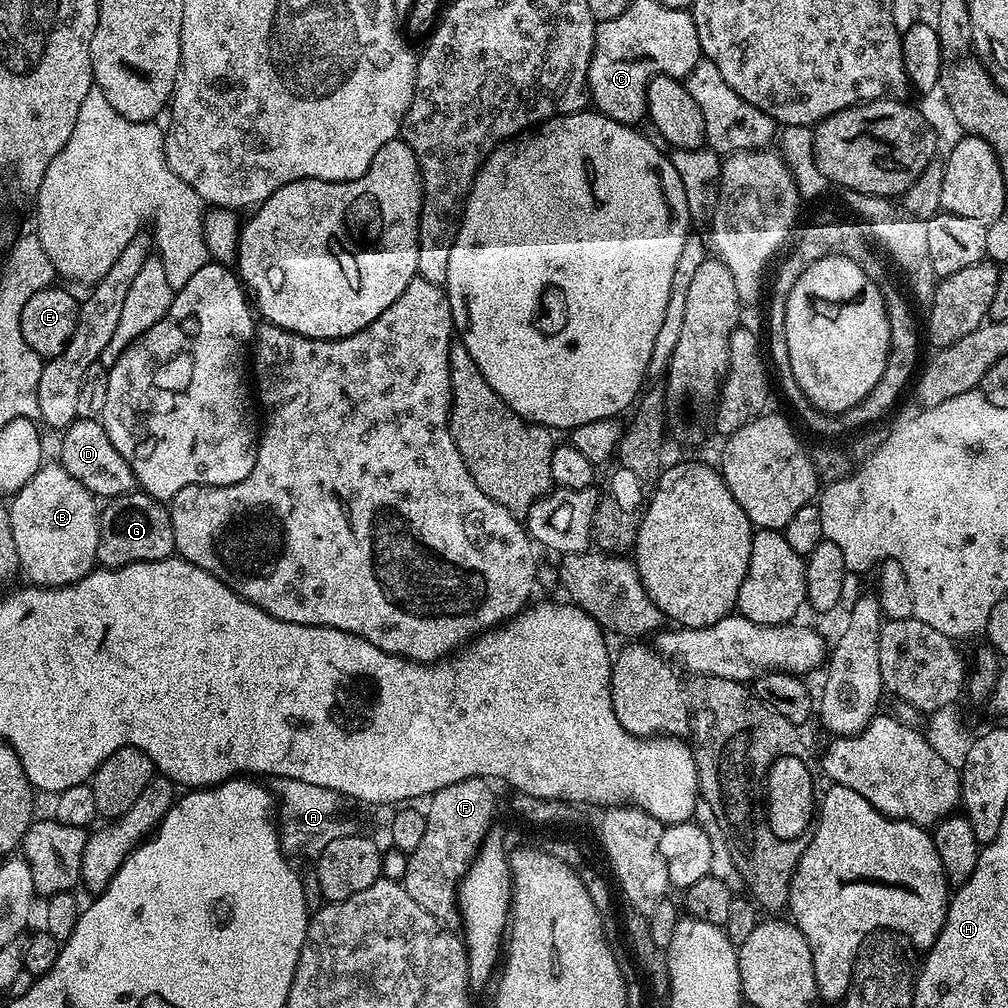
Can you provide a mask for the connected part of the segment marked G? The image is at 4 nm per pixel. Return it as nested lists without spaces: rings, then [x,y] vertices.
[[[143,490],[113,496],[100,514],[97,561],[105,568],[121,568],[147,560],[166,560],[176,552],[171,511]]]

